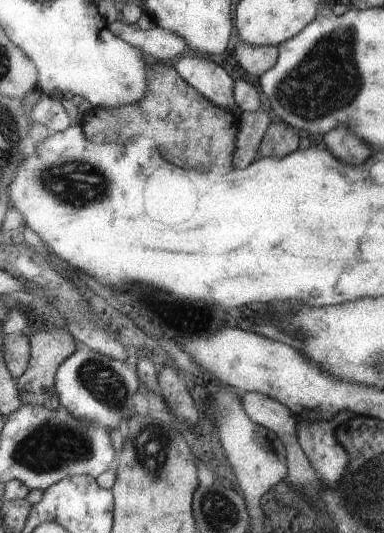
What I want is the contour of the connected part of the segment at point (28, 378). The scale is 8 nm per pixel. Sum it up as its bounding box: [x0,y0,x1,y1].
[17,322,78,406]

